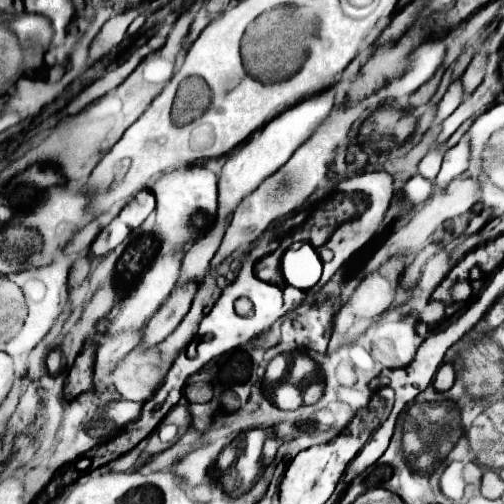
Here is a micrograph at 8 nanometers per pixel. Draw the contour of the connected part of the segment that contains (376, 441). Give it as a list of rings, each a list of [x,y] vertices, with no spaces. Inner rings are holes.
[[[383,423],[377,429],[377,433],[371,437],[371,441],[361,449],[361,453],[351,461],[351,465],[345,473],[345,489],[359,473],[363,473],[369,465],[373,465],[385,453],[385,449],[389,447],[389,441],[393,437],[393,429],[395,429],[395,423],[389,423],[389,425]]]

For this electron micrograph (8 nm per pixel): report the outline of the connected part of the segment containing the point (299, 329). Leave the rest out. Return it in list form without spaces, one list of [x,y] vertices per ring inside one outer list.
[[[329,303],[297,307],[293,315],[287,315],[281,325],[283,341],[295,341],[297,345],[315,353],[325,353],[331,337],[335,309]]]

